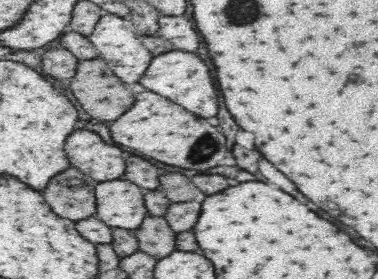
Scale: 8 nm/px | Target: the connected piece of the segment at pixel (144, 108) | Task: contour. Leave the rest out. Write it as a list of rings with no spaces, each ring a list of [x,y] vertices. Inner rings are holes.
[[[144,91],[144,93],[136,95],[134,107],[128,109],[128,113],[124,113],[120,119],[106,123],[106,125],[112,133],[114,143],[118,143],[122,147],[134,147],[138,151],[152,151],[152,147],[154,147],[154,153],[136,153],[136,155],[150,157],[150,159],[162,161],[166,165],[206,171],[210,167],[216,167],[228,153],[226,137],[218,131],[218,127],[212,127],[206,121],[200,123],[200,119],[196,119],[184,107],[180,107],[152,91]],[[206,133],[208,133],[208,141],[186,141],[186,139],[196,139]]]

